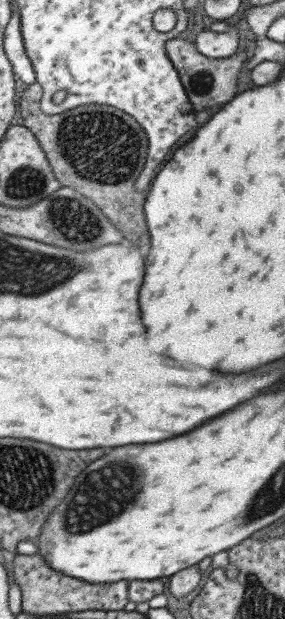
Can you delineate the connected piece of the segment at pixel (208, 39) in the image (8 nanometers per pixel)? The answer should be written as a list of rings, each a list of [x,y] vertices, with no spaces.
[[[201,29],[195,36],[194,46],[208,58],[229,57],[239,47],[239,33],[235,29],[223,33]]]

